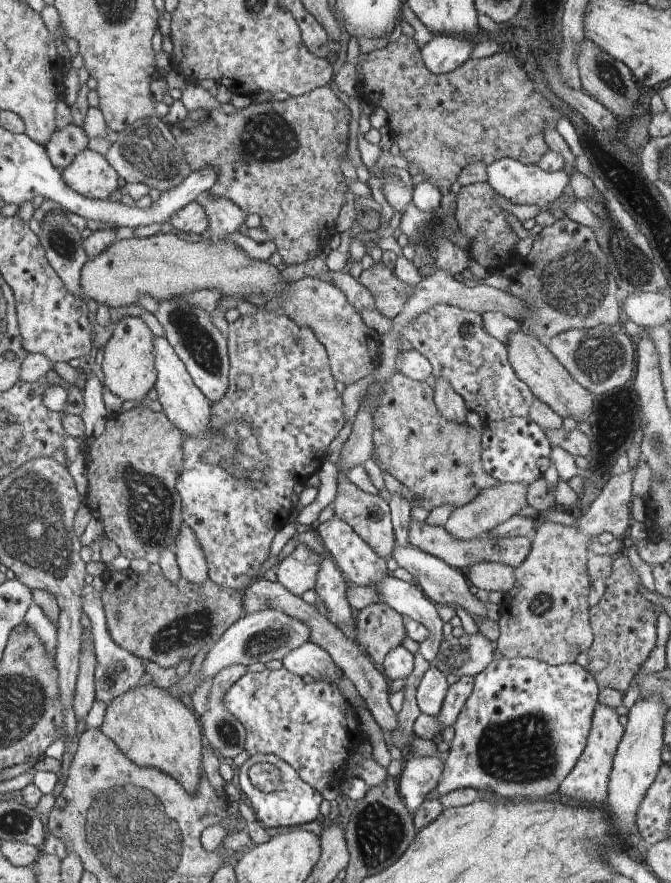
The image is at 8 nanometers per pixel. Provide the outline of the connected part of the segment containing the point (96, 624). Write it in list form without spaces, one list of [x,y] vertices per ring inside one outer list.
[[[88,583],[82,590],[83,609],[91,622],[92,642],[97,660],[95,666],[95,700],[108,704],[127,690],[138,687],[140,678],[146,672],[146,664],[142,657],[132,654],[129,650],[116,644],[107,629],[105,612],[103,611],[101,592],[92,583]]]

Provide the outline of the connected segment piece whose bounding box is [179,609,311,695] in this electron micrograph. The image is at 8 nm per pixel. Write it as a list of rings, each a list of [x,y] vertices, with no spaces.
[[[264,609],[255,613],[248,613],[240,618],[230,629],[226,630],[221,640],[207,651],[207,655],[200,666],[200,669],[194,674],[188,673],[183,679],[180,679],[181,690],[187,692],[196,688],[196,685],[204,677],[214,678],[223,668],[235,664],[248,666],[255,662],[270,662],[271,660],[283,659],[287,655],[310,642],[311,630],[309,626],[300,619],[291,617],[284,611],[276,609]]]

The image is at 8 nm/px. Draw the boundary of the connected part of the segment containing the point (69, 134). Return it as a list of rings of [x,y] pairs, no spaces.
[[[72,123],[63,130],[58,129],[45,144],[45,149],[54,166],[62,170],[77,155],[79,149],[86,148],[88,140],[85,130]]]

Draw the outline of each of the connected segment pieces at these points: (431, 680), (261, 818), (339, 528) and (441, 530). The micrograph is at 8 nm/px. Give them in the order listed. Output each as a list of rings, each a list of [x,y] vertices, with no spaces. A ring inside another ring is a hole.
[[[430,666],[422,676],[416,691],[419,710],[434,717],[442,706],[448,686],[446,675],[436,667]]]
[[[258,753],[253,755],[239,768],[238,778],[242,796],[248,801],[250,800],[250,806],[254,809],[257,820],[260,822],[262,828],[300,826],[300,824],[306,824],[306,822],[312,822],[312,820],[318,819],[318,814],[320,814],[320,810],[318,810],[318,808],[320,808],[320,802],[322,802],[320,792],[318,792],[318,789],[314,790],[314,787],[307,783],[301,775],[297,773],[297,770],[294,767],[291,767],[278,755],[272,753]],[[256,763],[270,763],[277,766],[283,776],[283,788],[278,792],[272,791],[271,793],[263,793],[257,788],[254,788],[254,786],[250,784],[247,770],[250,766]]]
[[[334,516],[324,523],[316,523],[316,532],[320,542],[323,544],[326,553],[337,563],[341,572],[346,574],[347,580],[354,586],[374,586],[380,579],[383,579],[387,574],[386,562],[382,560],[373,547],[369,545],[345,521]]]
[[[411,520],[409,526],[409,544],[413,547],[418,547],[425,553],[431,554],[436,558],[440,558],[458,570],[470,568],[473,564],[482,561],[492,561],[493,563],[502,563],[509,567],[519,567],[525,558],[529,555],[532,538],[528,537],[496,537],[491,538],[490,534],[485,534],[471,539],[457,539],[452,533],[449,533],[444,527],[437,525],[426,525],[425,522]]]

